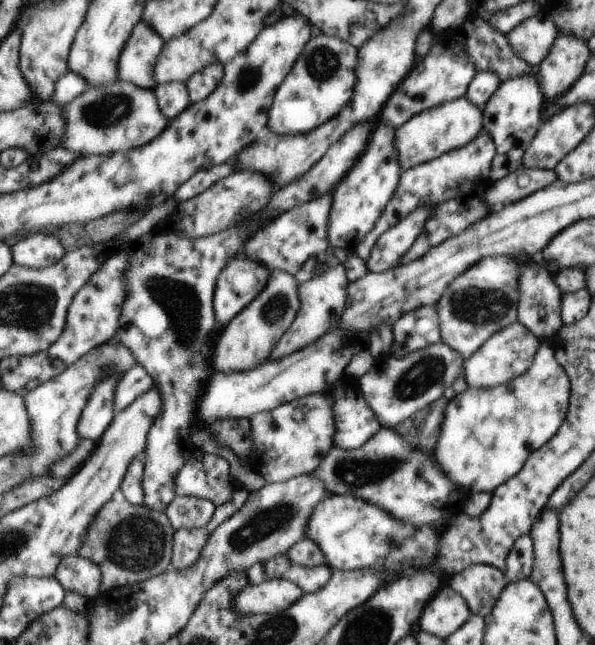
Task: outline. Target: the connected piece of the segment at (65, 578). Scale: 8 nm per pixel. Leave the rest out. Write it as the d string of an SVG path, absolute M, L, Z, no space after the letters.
M69 555L61 561L56 577L67 593L77 593L95 600L102 592L101 567L89 558Z

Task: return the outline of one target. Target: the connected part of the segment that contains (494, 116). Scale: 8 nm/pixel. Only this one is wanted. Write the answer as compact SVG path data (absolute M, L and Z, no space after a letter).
M531 72L514 79L509 79L498 84L495 92L489 97L483 109L483 130L485 130L495 143L495 158L490 170L490 182L498 181L507 174L523 166L525 149L532 142L532 138L544 120L543 92L537 80L537 73Z

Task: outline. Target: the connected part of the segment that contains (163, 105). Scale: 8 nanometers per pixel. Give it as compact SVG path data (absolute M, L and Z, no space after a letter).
M171 81L167 84L158 84L155 92L160 109L168 119L179 117L193 103L186 83Z

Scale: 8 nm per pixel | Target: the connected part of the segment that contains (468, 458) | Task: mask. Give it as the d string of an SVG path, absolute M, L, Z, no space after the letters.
M541 342L533 357L532 365L520 377L512 378L507 385L499 385L490 389L468 387L464 392L456 394L448 400L444 408L444 420L440 424L433 454L437 454L437 464L443 472L456 482L465 486L471 493L488 492L497 485L503 484L515 472L519 472L527 456L543 446L555 430L561 426L567 410L567 377L565 371L553 358L551 343Z

